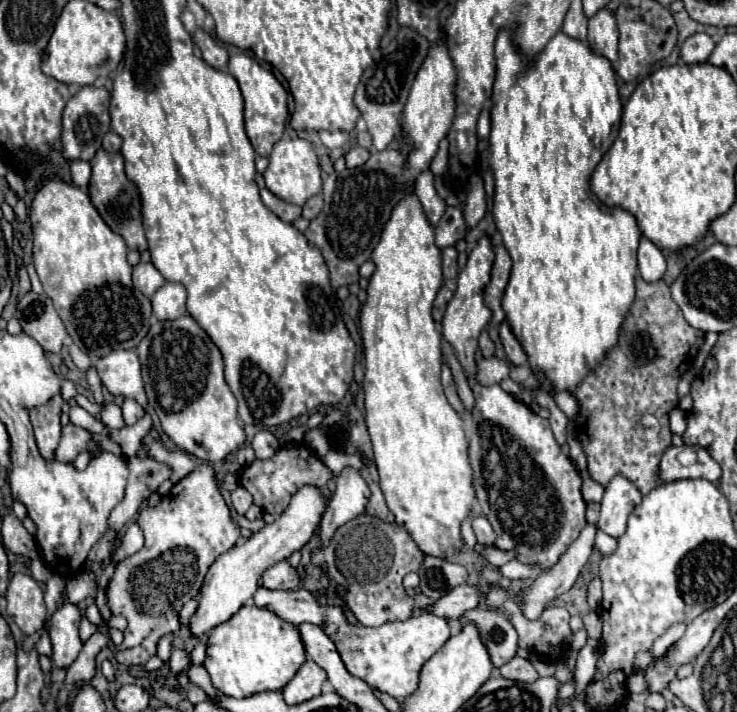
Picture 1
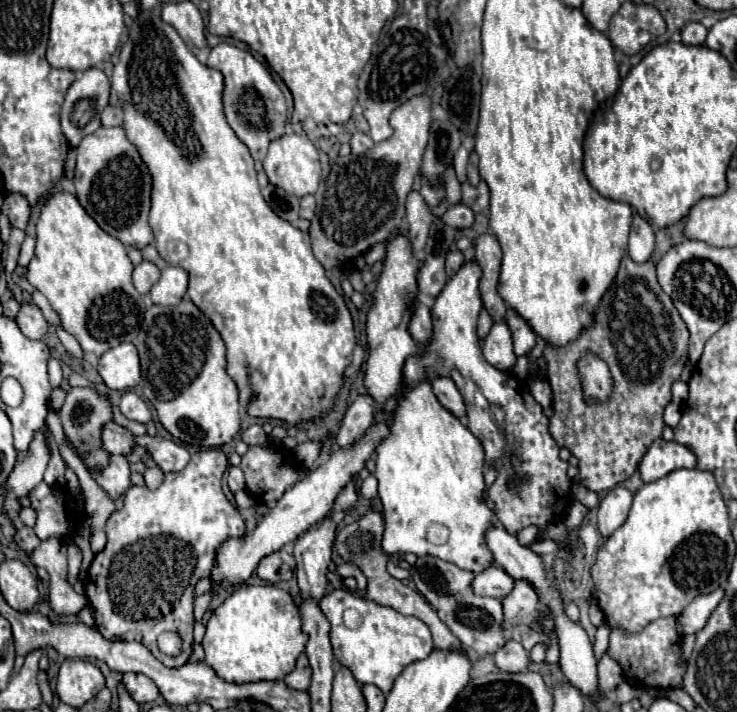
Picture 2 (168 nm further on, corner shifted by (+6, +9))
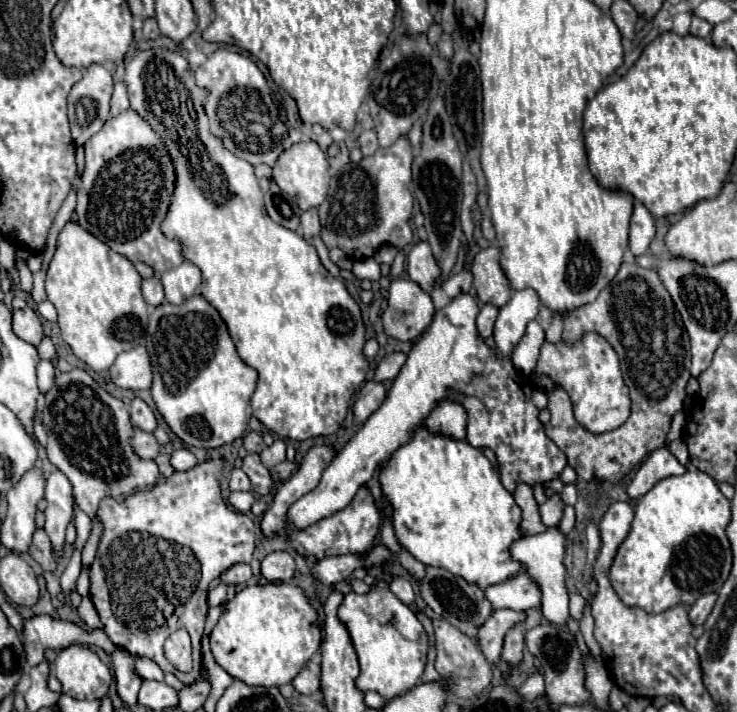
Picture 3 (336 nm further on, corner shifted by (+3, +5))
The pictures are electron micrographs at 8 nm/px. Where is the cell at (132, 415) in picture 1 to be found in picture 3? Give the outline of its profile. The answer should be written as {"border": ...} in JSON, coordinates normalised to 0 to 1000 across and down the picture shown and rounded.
{"border":[[[180,560],[180,566],[175,569],[175,580],[178,580],[178,594],[183,600],[189,600],[191,605],[202,605],[202,608],[210,605],[213,588],[197,563]]]}

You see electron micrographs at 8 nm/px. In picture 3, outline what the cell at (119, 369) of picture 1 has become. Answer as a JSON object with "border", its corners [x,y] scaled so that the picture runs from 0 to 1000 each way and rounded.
{"border":[[[183,487],[159,501],[151,515],[151,535],[164,546],[205,546],[205,504],[197,487]]]}

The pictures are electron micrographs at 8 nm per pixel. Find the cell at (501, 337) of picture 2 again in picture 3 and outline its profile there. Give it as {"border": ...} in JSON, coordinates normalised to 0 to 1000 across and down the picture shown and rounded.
{"border":[[[715,403],[696,409],[693,420],[677,434],[669,476],[672,476],[672,490],[680,501],[693,499],[696,487],[710,473],[715,454],[729,445],[731,431],[734,431],[731,414]]]}

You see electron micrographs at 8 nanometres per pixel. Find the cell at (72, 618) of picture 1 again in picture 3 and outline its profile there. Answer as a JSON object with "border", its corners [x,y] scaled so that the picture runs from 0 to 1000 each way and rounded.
{"border":[[[72,662],[61,678],[61,749],[69,757],[75,779],[83,779],[88,763],[88,740],[99,726],[99,684],[83,662]]]}

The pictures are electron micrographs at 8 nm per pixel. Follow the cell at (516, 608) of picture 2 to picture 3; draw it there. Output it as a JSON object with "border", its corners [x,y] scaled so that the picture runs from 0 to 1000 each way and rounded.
{"border":[[[674,855],[650,881],[647,906],[669,937],[680,928],[680,909],[682,909],[682,895],[685,895],[688,883],[693,883],[699,875],[704,875],[710,869],[712,869],[712,861],[699,861],[696,855]]]}

